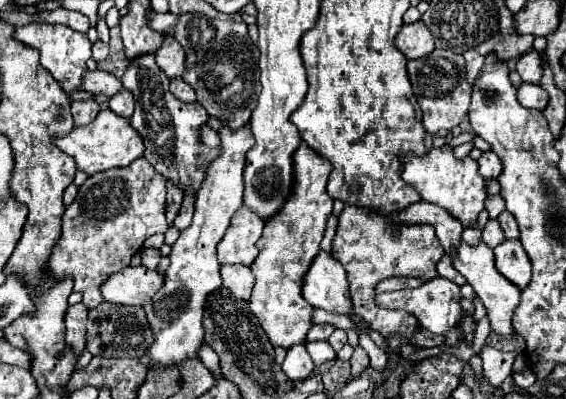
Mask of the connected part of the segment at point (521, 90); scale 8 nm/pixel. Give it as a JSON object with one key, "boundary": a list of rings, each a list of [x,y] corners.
{"boundary":[[[521,83],[517,87],[517,101],[525,107],[533,107],[533,109],[543,109],[549,101],[549,95],[545,91],[541,91],[539,85],[533,83]]]}

